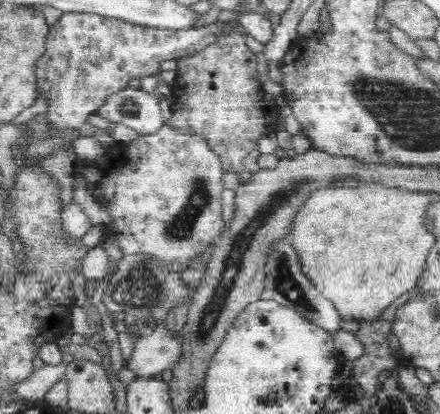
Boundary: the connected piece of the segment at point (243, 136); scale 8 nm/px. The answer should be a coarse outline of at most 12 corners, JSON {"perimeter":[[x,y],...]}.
{"perimeter":[[239,22],[178,59],[165,125],[225,172],[262,168],[279,116]]}

